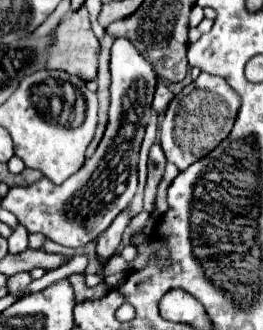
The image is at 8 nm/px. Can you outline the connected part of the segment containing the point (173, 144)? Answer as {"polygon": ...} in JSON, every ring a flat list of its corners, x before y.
{"polygon":[[202,72,194,82,184,86,168,104,166,116,160,124,160,144,166,160,176,164,178,170,184,170,192,162,208,154,208,150,214,150,230,134,238,108,240,96,228,86,228,82,220,76,210,76]]}

